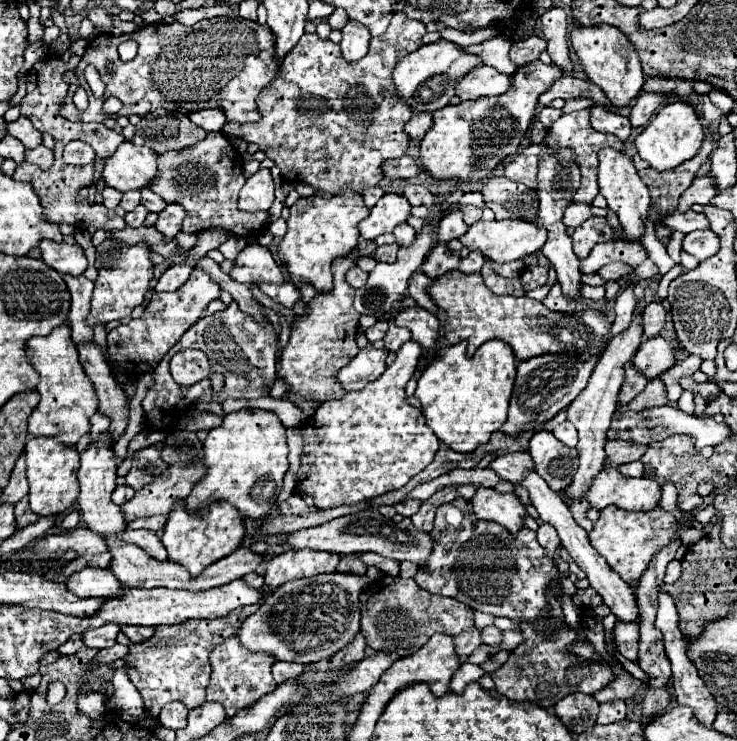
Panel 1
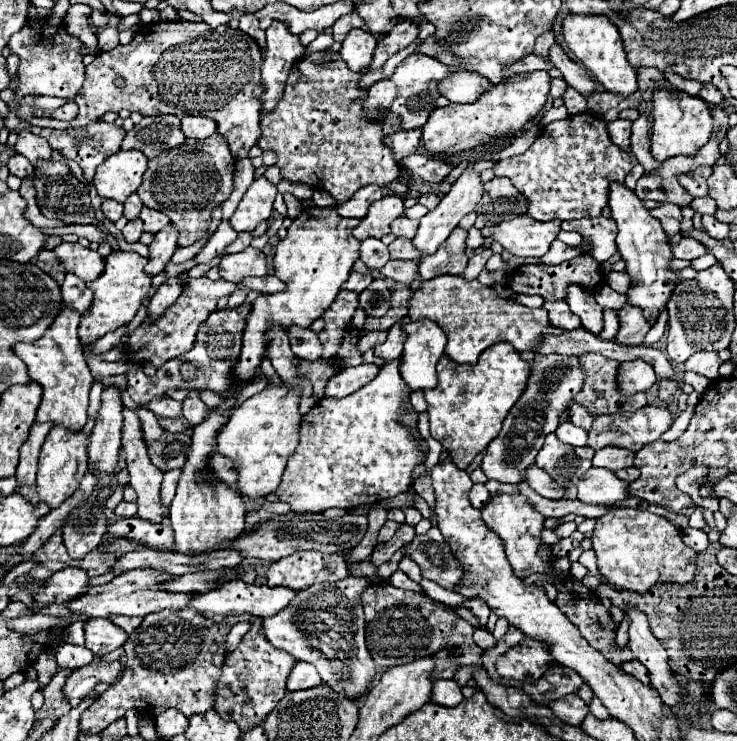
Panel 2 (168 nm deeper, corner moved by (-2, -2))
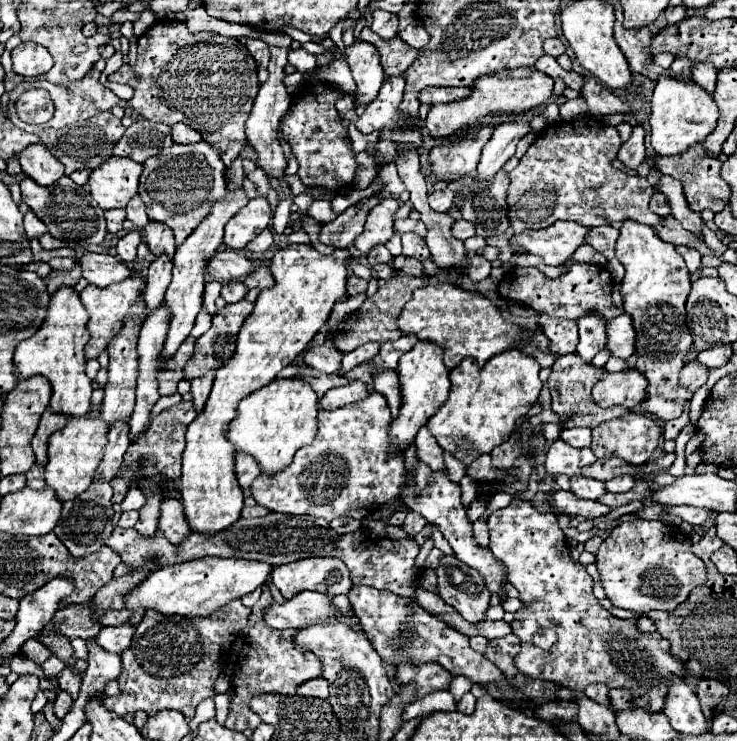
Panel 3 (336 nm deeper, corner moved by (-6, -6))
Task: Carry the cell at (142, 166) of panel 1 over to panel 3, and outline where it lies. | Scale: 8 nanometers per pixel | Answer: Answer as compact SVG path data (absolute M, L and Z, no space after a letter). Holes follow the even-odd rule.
M110 157L110 161L102 163L90 173L90 195L100 209L126 207L128 201L138 193L140 173L140 163L128 157Z

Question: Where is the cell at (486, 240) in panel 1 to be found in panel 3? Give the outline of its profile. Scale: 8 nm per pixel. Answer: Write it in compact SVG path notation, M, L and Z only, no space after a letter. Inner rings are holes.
M556 221L548 229L520 233L512 237L512 247L524 247L544 259L546 265L564 265L574 251L584 245L590 227L574 221Z

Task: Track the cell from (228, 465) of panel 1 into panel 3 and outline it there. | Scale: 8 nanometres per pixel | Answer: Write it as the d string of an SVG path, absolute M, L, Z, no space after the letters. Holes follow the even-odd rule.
M274 379L262 389L244 397L238 405L238 415L230 423L228 439L236 445L238 451L250 453L258 459L260 469L266 475L278 473L284 469L294 453L302 445L310 445L316 433L318 417L318 395L302 379Z

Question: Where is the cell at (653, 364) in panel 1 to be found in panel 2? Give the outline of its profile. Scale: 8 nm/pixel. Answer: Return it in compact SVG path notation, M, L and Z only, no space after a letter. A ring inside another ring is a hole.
M642 359L620 363L620 389L624 393L648 391L656 383L656 373L650 363Z

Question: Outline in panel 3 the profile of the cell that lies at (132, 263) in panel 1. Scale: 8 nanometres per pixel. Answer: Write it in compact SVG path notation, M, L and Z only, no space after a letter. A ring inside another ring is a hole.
M140 275L140 277L130 277L128 281L120 283L120 285L110 285L108 289L98 289L96 285L88 285L82 293L80 293L80 299L86 307L86 311L90 313L90 321L88 321L88 331L90 331L90 341L84 349L84 355L86 359L98 359L100 353L108 347L108 343L112 341L112 337L116 333L120 333L122 329L122 319L124 319L124 313L128 313L132 301L136 301L136 297L140 297L142 289L146 285L146 279Z

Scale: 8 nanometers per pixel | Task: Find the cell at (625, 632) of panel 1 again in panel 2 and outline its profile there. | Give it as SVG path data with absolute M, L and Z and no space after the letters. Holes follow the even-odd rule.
M632 659L632 661L624 661L620 667L622 667L626 673L634 675L636 679L640 679L642 683L648 683L648 681L650 681L650 677L648 677L648 669L644 669L644 665L642 665L638 659Z

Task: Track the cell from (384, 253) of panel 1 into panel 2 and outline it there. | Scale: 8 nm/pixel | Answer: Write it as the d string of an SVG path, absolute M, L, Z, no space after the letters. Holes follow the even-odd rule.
M396 239L388 245L390 251L390 259L412 259L416 261L416 249L412 249L412 241L408 239Z

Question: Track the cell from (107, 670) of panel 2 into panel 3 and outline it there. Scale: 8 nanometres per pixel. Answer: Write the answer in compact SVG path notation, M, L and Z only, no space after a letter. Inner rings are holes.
M60 691L60 695L58 695L56 701L54 701L54 715L56 715L58 719L62 719L62 717L70 711L70 707L72 707L72 697L68 697L68 693Z

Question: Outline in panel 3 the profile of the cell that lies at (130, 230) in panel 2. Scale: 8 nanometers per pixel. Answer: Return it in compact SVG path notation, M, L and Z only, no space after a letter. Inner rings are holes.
M136 231L126 233L126 235L118 241L118 245L116 245L118 257L120 257L124 263L132 263L132 261L136 259L136 247L138 247L140 241L142 241L142 239L140 239L140 233L136 233Z

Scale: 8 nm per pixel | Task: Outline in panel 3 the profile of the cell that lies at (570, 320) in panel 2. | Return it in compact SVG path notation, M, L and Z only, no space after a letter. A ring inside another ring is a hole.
M540 315L540 325L542 325L542 333L550 341L552 353L556 353L558 357L568 355L568 353L576 353L576 345L578 345L576 321Z

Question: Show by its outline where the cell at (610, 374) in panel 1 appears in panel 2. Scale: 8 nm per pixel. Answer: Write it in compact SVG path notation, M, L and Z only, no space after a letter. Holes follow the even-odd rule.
M574 401L574 403L570 405L568 415L570 415L570 421L572 421L574 425L578 425L578 427L582 427L582 429L586 429L586 431L590 431L590 427L592 427L592 423L594 423L594 419L596 419L596 415L590 413L590 409L584 407L584 405L578 403L578 401Z

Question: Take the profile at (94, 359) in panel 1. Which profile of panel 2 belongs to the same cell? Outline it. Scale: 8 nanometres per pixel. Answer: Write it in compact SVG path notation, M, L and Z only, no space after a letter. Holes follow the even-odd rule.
M128 407L122 409L122 415L124 415L122 455L124 455L124 461L126 461L128 473L130 473L130 485L138 493L138 501L136 501L138 503L138 517L146 519L146 521L152 521L152 523L160 523L168 515L168 511L160 503L160 483L162 483L162 475L164 473L156 465L152 465L152 461L148 457L148 449L146 449L146 443L144 443L142 425L140 425L138 415L132 409L128 409Z

